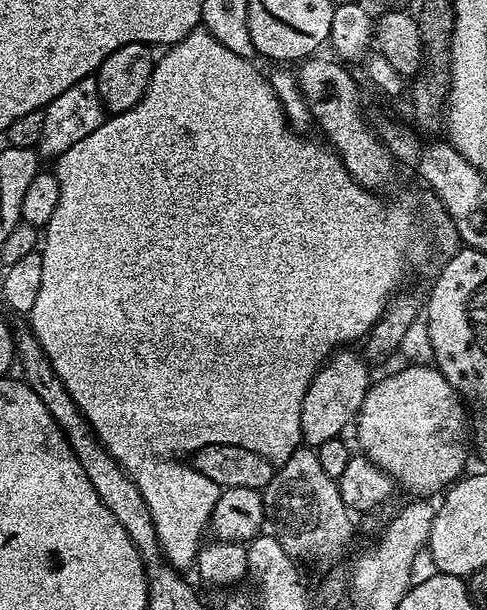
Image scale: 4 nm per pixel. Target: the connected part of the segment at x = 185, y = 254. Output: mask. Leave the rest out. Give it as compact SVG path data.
M204 27L194 28L179 42L168 45L162 52L165 53L156 57L151 82L140 102L135 106L131 106L131 110L119 112L105 118L97 129L92 130L85 138L80 139L69 150L56 158L55 171L59 182L59 206L55 206L55 214L51 214L51 222L43 230L43 247L40 249L43 258L43 282L39 285L39 295L35 297L35 306L27 313L27 320L33 323L31 325L33 337L37 339L39 346L43 346L55 374L59 374L67 394L71 396L75 406L79 406L86 422L93 427L93 432L97 435L99 443L108 450L111 458L115 458L115 462L119 462L119 466L129 473L130 478L135 482L135 486L139 486L139 494L143 494L143 502L147 502L147 510L151 510L151 518L155 522L155 534L159 538L161 554L165 561L175 569L186 570L185 568L192 569L196 565L197 551L201 549L202 541L197 540L196 534L193 533L193 523L197 520L196 514L193 513L193 506L189 502L183 502L188 498L188 492L175 490L173 476L175 470L179 469L181 464L177 460L173 461L173 459L176 456L186 455L185 457L188 457L201 448L206 448L212 444L230 444L231 446L239 446L243 450L255 450L255 454L263 454L267 459L273 461L274 465L284 464L285 460L291 458L291 454L295 454L295 450L302 447L303 444L301 438L301 407L303 406L303 398L307 394L307 386L311 386L313 381L313 375L320 370L321 365L333 355L335 350L344 349L346 346L352 345L349 344L352 340L358 339L357 341L360 341L369 334L373 325L384 314L385 304L390 296L394 295L393 280L407 275L412 268L423 267L428 260L433 260L436 256L441 256L440 258L452 256L454 252L458 251L459 241L451 218L431 191L401 192L398 196L391 197L390 200L384 200L381 194L376 191L360 188L351 178L351 174L343 166L340 156L333 151L332 147L326 146L324 143L321 143L322 145L316 144L313 140L304 140L301 137L304 135L291 127L289 119L285 117L285 111L281 108L275 90L269 84L269 76L266 73L261 73L252 64L254 62L252 59L234 54L232 50L227 50L227 46L223 46L223 42L219 42L210 32L206 32Z

